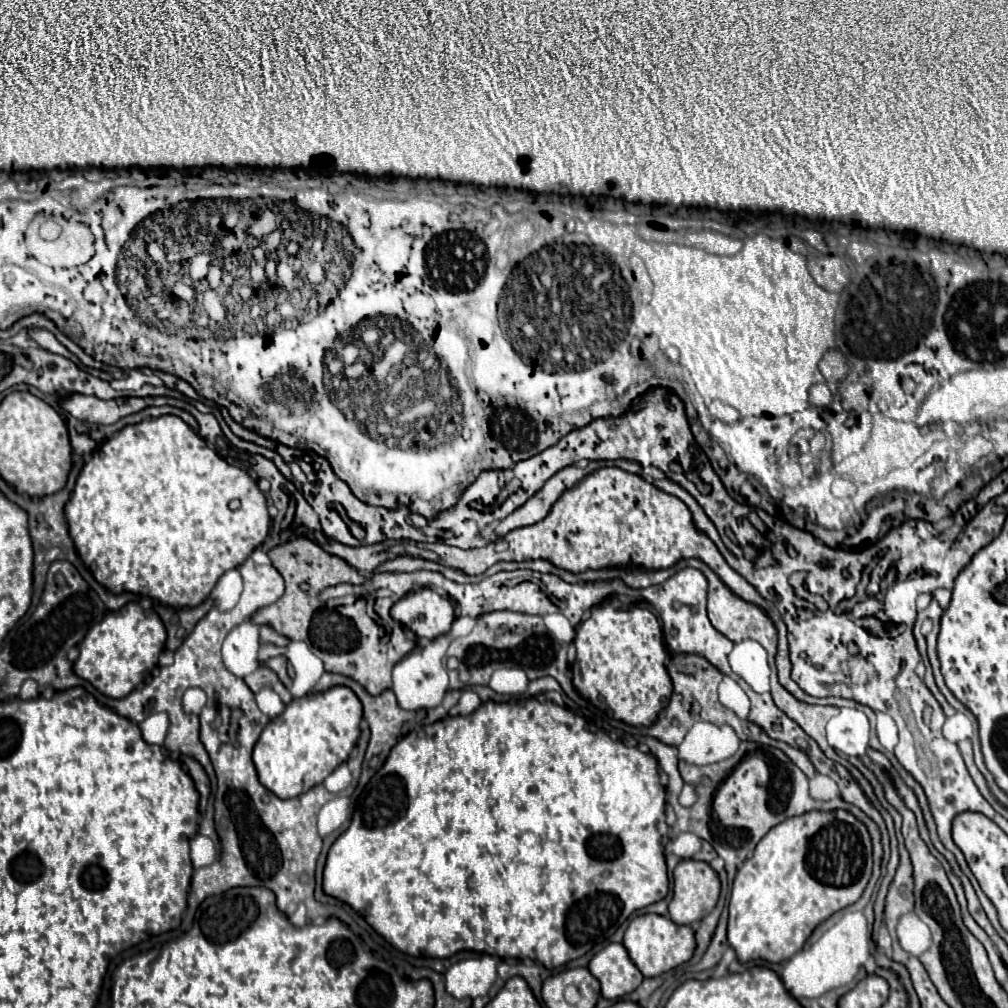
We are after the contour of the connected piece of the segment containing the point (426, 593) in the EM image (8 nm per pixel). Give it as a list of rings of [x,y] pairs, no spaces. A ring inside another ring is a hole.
[[[420,588],[416,594],[406,594],[398,600],[390,616],[412,630],[418,638],[434,640],[446,634],[454,622],[454,608],[450,600],[444,600],[430,588]]]

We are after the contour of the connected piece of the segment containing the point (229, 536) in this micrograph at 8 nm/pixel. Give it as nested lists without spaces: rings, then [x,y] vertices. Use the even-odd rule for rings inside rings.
[[[160,416],[154,420],[144,420],[134,426],[126,426],[118,434],[114,434],[110,440],[106,440],[100,446],[100,450],[92,454],[92,458],[86,462],[86,466],[82,468],[82,472],[76,480],[76,494],[72,492],[72,498],[66,504],[66,522],[68,522],[70,538],[74,540],[78,556],[92,570],[92,576],[96,578],[98,584],[102,584],[104,588],[108,588],[114,594],[134,592],[134,594],[150,596],[172,608],[192,608],[192,606],[202,604],[206,600],[206,596],[212,592],[216,580],[224,572],[242,566],[244,560],[254,552],[254,548],[258,548],[264,542],[264,538],[268,536],[268,530],[270,530],[270,514],[268,514],[266,496],[260,492],[258,484],[244,470],[230,466],[212,448],[208,448],[206,442],[178,416]],[[232,498],[240,500],[242,506],[238,510],[228,508],[228,502]]]

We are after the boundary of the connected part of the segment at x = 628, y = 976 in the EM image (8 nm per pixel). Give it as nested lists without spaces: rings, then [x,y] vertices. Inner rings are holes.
[[[608,944],[588,964],[592,976],[600,982],[600,992],[608,1000],[618,1000],[634,992],[644,976],[632,964],[622,944]]]

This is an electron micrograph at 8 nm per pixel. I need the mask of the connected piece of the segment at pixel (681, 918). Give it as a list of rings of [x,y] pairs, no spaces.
[[[680,860],[674,868],[674,896],[668,904],[670,920],[676,924],[694,924],[710,914],[720,896],[718,874],[698,860]]]

